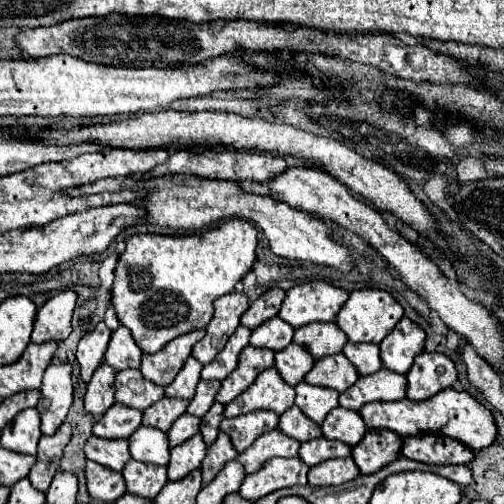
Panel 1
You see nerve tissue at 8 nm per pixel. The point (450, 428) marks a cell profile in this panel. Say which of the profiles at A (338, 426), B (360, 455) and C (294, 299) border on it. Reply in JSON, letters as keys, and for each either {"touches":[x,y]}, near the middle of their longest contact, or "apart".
{"A":{"touches":[363,419]},"B":{"touches":[388,429]},"C":"apart"}

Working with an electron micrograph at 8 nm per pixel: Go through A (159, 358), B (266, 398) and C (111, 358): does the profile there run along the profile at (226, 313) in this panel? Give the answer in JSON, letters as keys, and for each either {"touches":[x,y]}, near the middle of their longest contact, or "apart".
{"A":{"touches":[198,341]},"B":"apart","C":"apart"}

